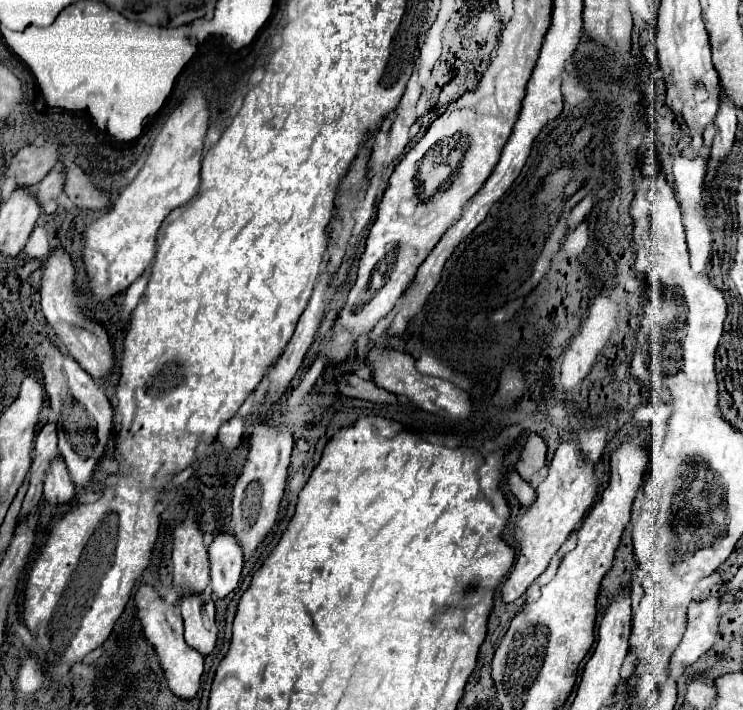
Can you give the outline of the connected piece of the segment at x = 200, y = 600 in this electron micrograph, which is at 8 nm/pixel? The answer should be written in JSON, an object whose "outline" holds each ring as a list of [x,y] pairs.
{"outline":[[[210,589],[204,595],[188,595],[180,601],[180,611],[184,619],[184,637],[192,649],[200,651],[204,657],[210,655],[218,641],[218,627],[214,619],[214,599]]]}

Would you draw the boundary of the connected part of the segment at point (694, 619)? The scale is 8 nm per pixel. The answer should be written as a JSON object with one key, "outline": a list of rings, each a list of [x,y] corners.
{"outline":[[[710,597],[706,601],[692,603],[688,607],[688,613],[686,613],[688,625],[686,625],[684,637],[680,639],[678,649],[672,651],[670,663],[678,663],[678,665],[688,667],[688,665],[696,663],[712,647],[712,643],[718,639],[718,635],[710,631],[710,627],[720,617],[718,605],[720,605],[720,601]]]}

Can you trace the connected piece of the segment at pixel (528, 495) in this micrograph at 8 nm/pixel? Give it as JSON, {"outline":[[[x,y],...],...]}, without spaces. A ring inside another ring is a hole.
{"outline":[[[510,471],[510,473],[508,473],[506,485],[508,485],[508,489],[512,491],[512,495],[514,495],[522,505],[532,505],[534,489],[530,489],[530,485],[528,485],[516,471]]]}

